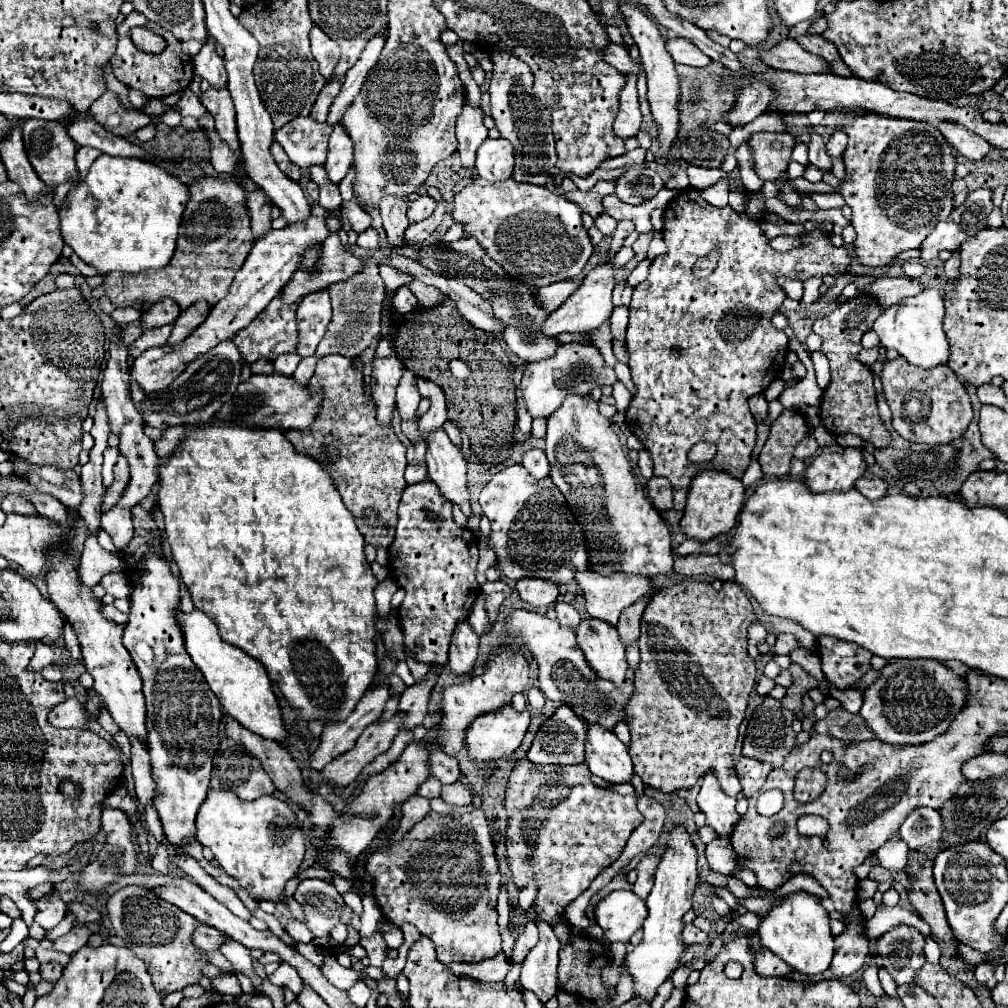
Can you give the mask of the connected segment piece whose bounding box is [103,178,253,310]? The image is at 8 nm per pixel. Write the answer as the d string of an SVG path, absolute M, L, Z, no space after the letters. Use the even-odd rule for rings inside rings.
M201 178L189 184L189 200L181 218L177 248L171 262L159 270L145 270L137 274L111 272L105 276L103 288L113 304L149 304L161 298L173 298L183 308L197 300L215 304L229 292L237 268L245 262L253 244L251 216L247 212L247 192L229 178ZM209 214L209 216L205 216Z

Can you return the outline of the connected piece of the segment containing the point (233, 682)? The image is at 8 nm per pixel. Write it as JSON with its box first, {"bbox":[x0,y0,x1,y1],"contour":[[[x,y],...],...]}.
{"bbox":[177,610,289,744],"contour":[[[193,610],[191,614],[179,612],[177,618],[183,628],[187,652],[193,658],[195,666],[203,672],[209,688],[219,698],[223,710],[241,726],[245,726],[249,732],[283,744],[289,732],[285,728],[281,706],[271,688],[271,680],[265,668],[257,660],[253,660],[249,654],[245,654],[241,648],[223,642],[213,620],[205,616],[201,610]]]}

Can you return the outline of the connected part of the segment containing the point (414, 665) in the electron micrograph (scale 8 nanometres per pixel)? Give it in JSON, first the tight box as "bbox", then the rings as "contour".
{"bbox":[405,658,429,684],"contour":[[[407,658],[405,662],[407,662],[407,666],[409,666],[409,670],[411,670],[413,678],[415,678],[415,684],[421,682],[421,680],[425,678],[425,674],[429,672],[429,666],[427,666],[427,664],[421,664],[421,662],[413,660],[413,658]]]}

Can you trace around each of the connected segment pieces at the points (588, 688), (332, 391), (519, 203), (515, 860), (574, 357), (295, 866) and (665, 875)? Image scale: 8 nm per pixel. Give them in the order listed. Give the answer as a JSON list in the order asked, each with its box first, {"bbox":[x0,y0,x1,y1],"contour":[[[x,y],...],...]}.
[{"bbox":[507,610,633,732],"contour":[[[515,610],[513,616],[507,620],[507,628],[509,634],[515,634],[515,642],[533,660],[537,660],[539,688],[549,700],[569,706],[587,724],[601,724],[611,732],[619,722],[627,722],[625,706],[633,696],[633,684],[625,682],[623,686],[615,686],[611,680],[599,678],[585,660],[585,654],[577,644],[575,630],[565,630],[559,626],[557,620],[549,620],[539,612],[527,610]]]},{"bbox":[287,354,407,548],"contour":[[[341,354],[319,358],[309,388],[313,388],[313,392],[325,392],[321,412],[309,428],[289,430],[287,438],[299,454],[315,458],[333,476],[345,506],[355,516],[365,544],[389,548],[395,536],[399,498],[407,484],[403,478],[407,448],[401,444],[395,428],[379,424],[377,406],[365,396],[363,374],[353,370],[351,358]]]},{"bbox":[453,176,593,286],"contour":[[[479,176],[465,186],[453,200],[453,218],[463,224],[463,238],[475,238],[485,254],[495,260],[509,278],[521,280],[525,286],[545,286],[551,282],[573,280],[581,274],[583,266],[593,254],[593,244],[583,228],[581,208],[575,202],[565,200],[561,194],[553,194],[545,186],[523,184],[515,180],[503,180],[501,184],[489,184]]]},{"bbox":[507,758,643,924],"contour":[[[527,758],[515,762],[507,784],[507,854],[509,868],[513,872],[513,880],[521,890],[527,880],[535,880],[539,884],[539,894],[535,900],[537,918],[549,924],[557,924],[565,920],[563,912],[569,902],[573,902],[579,894],[587,890],[587,886],[607,868],[611,866],[623,846],[631,830],[635,830],[643,822],[643,814],[637,810],[635,796],[619,796],[611,790],[599,788],[587,776],[575,776],[575,768],[565,766],[537,766]]]},{"bbox":[521,342,617,418],"contour":[[[569,342],[569,344],[563,344],[561,348],[557,348],[555,356],[527,364],[525,376],[521,380],[521,392],[523,392],[523,398],[527,402],[531,416],[547,418],[561,406],[565,396],[569,396],[569,394],[585,396],[593,388],[613,384],[615,380],[617,380],[617,376],[615,376],[613,368],[605,364],[603,356],[599,354],[597,348],[593,348],[593,344]]]},{"bbox":[197,790,305,902],"contour":[[[209,790],[197,812],[197,840],[211,848],[219,866],[249,892],[255,900],[283,902],[285,884],[297,876],[305,856],[305,836],[293,826],[295,812],[287,802],[275,796],[263,796],[253,802],[241,800],[235,792]]]},{"bbox":[625,828,697,1002],"contour":[[[681,828],[671,832],[669,846],[661,858],[661,864],[655,874],[655,886],[645,902],[647,918],[643,924],[643,940],[631,952],[625,954],[625,972],[633,978],[633,994],[643,1002],[653,1002],[657,988],[679,968],[681,952],[685,950],[685,942],[681,932],[685,928],[683,916],[693,908],[693,894],[697,886],[697,850],[689,838],[689,834]]]}]

